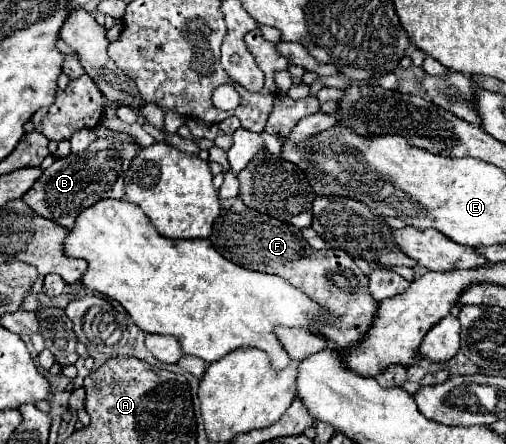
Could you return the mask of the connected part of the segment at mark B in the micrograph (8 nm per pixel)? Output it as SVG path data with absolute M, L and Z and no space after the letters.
M98 137L88 151L84 153L70 153L64 159L56 159L38 179L38 183L34 183L34 187L24 195L26 203L30 203L30 207L50 219L56 221L62 227L72 227L78 213L86 207L90 207L92 203L104 199L104 197L116 197L122 199L124 197L124 177L126 171L130 169L130 163L136 155L138 147L136 141L132 139L120 139L120 137Z

